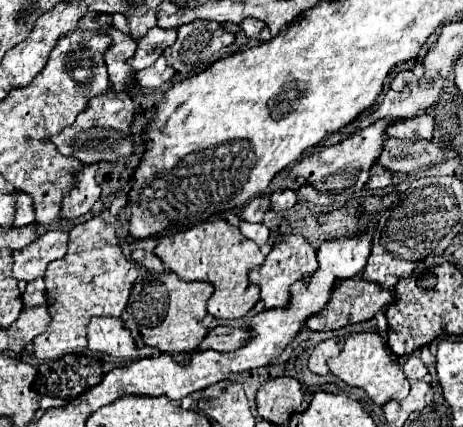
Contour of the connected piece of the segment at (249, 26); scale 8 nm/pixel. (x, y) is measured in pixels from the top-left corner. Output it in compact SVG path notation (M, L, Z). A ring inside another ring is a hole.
M248 18L248 20L244 20L244 22L242 22L242 30L244 30L244 34L246 34L248 38L252 38L252 40L256 40L256 38L260 36L262 28L264 28L264 22L262 22L262 20Z

